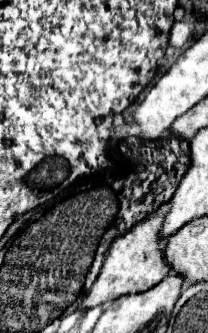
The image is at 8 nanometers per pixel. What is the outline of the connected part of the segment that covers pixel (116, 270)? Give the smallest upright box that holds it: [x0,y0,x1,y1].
[82,204,172,310]

